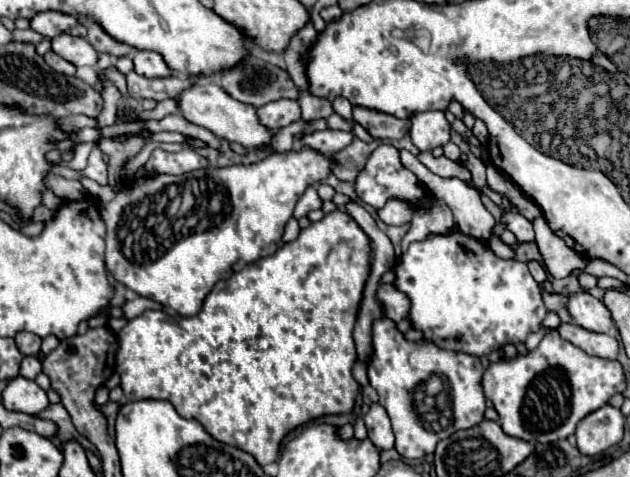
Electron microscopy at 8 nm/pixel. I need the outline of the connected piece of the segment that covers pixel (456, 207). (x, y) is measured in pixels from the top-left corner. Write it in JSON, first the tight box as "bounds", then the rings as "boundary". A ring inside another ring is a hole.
{"bounds":[399,150,495,242],"boundary":[[[401,150],[399,156],[401,156],[401,162],[403,162],[415,176],[419,176],[419,180],[421,180],[439,200],[443,200],[443,202],[451,208],[451,212],[453,212],[453,216],[455,216],[455,228],[457,228],[459,232],[463,232],[465,236],[483,240],[483,242],[487,242],[487,240],[491,238],[491,230],[493,230],[495,220],[493,220],[491,212],[483,206],[481,194],[479,194],[477,188],[473,188],[471,184],[463,182],[461,178],[441,178],[441,176],[429,172],[415,156],[413,156],[411,152],[407,152],[407,150]]]}

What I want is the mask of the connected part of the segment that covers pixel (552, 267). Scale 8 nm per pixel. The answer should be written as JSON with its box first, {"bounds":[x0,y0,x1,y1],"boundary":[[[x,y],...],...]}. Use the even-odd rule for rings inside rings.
{"bounds":[533,216,587,278],"boundary":[[[543,216],[533,220],[533,228],[537,234],[535,240],[537,240],[539,252],[543,256],[545,270],[553,278],[567,278],[575,270],[583,270],[587,266],[587,258],[583,254],[575,252],[573,248],[569,248],[559,236],[555,236],[555,232],[551,232],[551,228]]]}

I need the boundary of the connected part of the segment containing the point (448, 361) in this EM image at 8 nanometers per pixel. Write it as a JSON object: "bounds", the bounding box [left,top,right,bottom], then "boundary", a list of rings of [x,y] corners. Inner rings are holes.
{"bounds":[367,318,485,458],"boundary":[[[389,318],[373,322],[373,358],[367,366],[369,382],[379,394],[379,404],[391,412],[393,432],[395,432],[395,450],[401,452],[403,458],[423,458],[435,452],[439,440],[451,436],[455,430],[471,428],[483,420],[485,412],[485,396],[481,390],[481,374],[483,366],[477,356],[465,352],[451,352],[439,348],[431,340],[409,342],[403,332],[399,332],[397,324]],[[433,374],[441,376],[441,390],[447,390],[451,396],[451,412],[453,422],[439,432],[427,430],[419,420],[419,414],[413,408],[413,392],[421,382],[427,382]]]}

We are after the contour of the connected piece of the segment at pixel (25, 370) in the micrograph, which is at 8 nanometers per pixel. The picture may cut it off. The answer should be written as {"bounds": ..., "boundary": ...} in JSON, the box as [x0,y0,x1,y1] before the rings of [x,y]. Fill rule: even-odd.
{"bounds":[21,356,43,380],"boundary":[[[25,356],[23,358],[23,362],[21,362],[21,376],[23,378],[31,378],[31,380],[35,380],[35,376],[39,374],[43,370],[43,366],[41,366],[41,362],[35,358],[35,356]]]}

